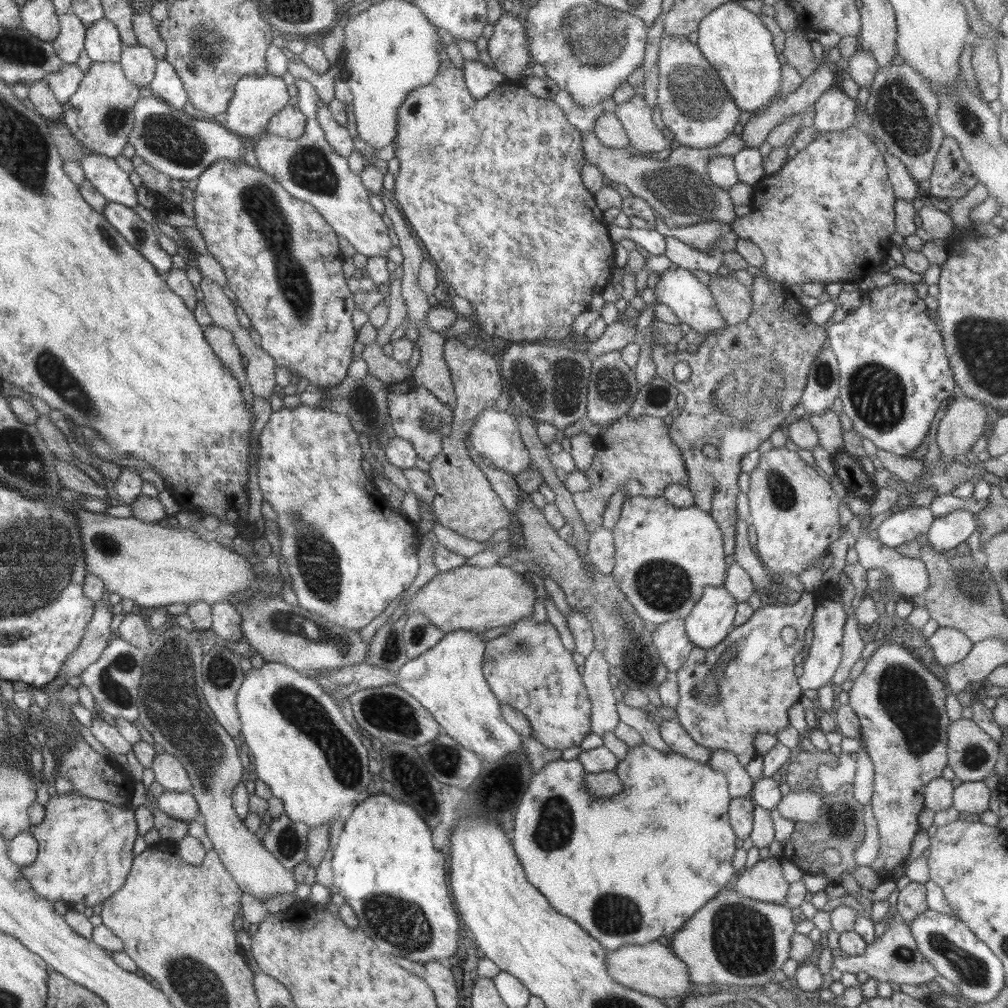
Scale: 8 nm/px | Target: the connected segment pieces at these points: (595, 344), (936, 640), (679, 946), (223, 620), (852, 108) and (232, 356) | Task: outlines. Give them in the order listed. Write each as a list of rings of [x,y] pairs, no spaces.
[[[614,321],[607,325],[598,340],[591,341],[589,349],[585,352],[589,358],[592,358],[613,350],[621,350],[631,342],[636,342],[635,328],[620,321]]]
[[[939,626],[934,635],[919,644],[933,649],[941,668],[964,660],[973,647],[973,642],[962,631],[951,626]]]
[[[734,886],[722,889],[716,898],[708,900],[680,931],[670,937],[670,950],[686,964],[688,977],[700,989],[710,985],[732,985],[737,989],[767,986],[789,959],[790,939],[795,932],[789,907],[770,902],[754,902],[736,892]]]
[[[217,602],[211,606],[211,629],[224,641],[244,641],[241,616],[229,602]]]
[[[835,85],[817,98],[813,125],[820,132],[826,132],[858,124],[857,105],[857,100],[848,97],[839,85]]]
[[[210,325],[203,329],[206,342],[212,347],[214,354],[222,361],[222,364],[238,380],[241,388],[246,384],[247,374],[242,365],[242,355],[234,344],[233,334],[218,325]]]

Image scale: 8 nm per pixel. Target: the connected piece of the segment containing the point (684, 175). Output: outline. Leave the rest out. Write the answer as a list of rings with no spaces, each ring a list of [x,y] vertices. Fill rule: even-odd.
[[[592,131],[581,135],[585,162],[595,164],[611,185],[622,184],[628,188],[630,194],[643,198],[669,228],[712,221],[731,225],[737,218],[734,213],[735,204],[730,198],[729,191],[722,190],[710,180],[707,166],[712,156],[717,154],[733,156],[745,149],[745,142],[740,135],[732,134],[720,144],[704,149],[681,145],[672,151],[668,159],[663,160],[633,153],[630,149],[604,146]]]

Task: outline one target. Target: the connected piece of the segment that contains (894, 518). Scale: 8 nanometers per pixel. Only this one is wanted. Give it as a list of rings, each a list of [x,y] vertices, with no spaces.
[[[914,507],[879,518],[874,527],[880,542],[894,549],[921,534],[927,534],[934,519],[930,508]]]

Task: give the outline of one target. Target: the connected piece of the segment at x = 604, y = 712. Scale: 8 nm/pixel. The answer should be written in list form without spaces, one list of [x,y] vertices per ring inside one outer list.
[[[596,649],[585,657],[583,683],[591,703],[591,732],[603,737],[621,721],[617,714],[619,694],[610,685],[608,662]]]

